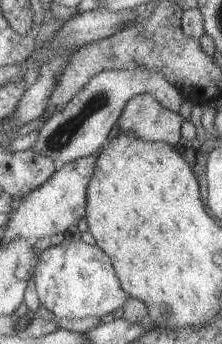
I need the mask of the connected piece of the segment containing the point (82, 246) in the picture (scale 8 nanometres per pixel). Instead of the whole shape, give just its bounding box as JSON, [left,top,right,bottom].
[33,239,129,319]

